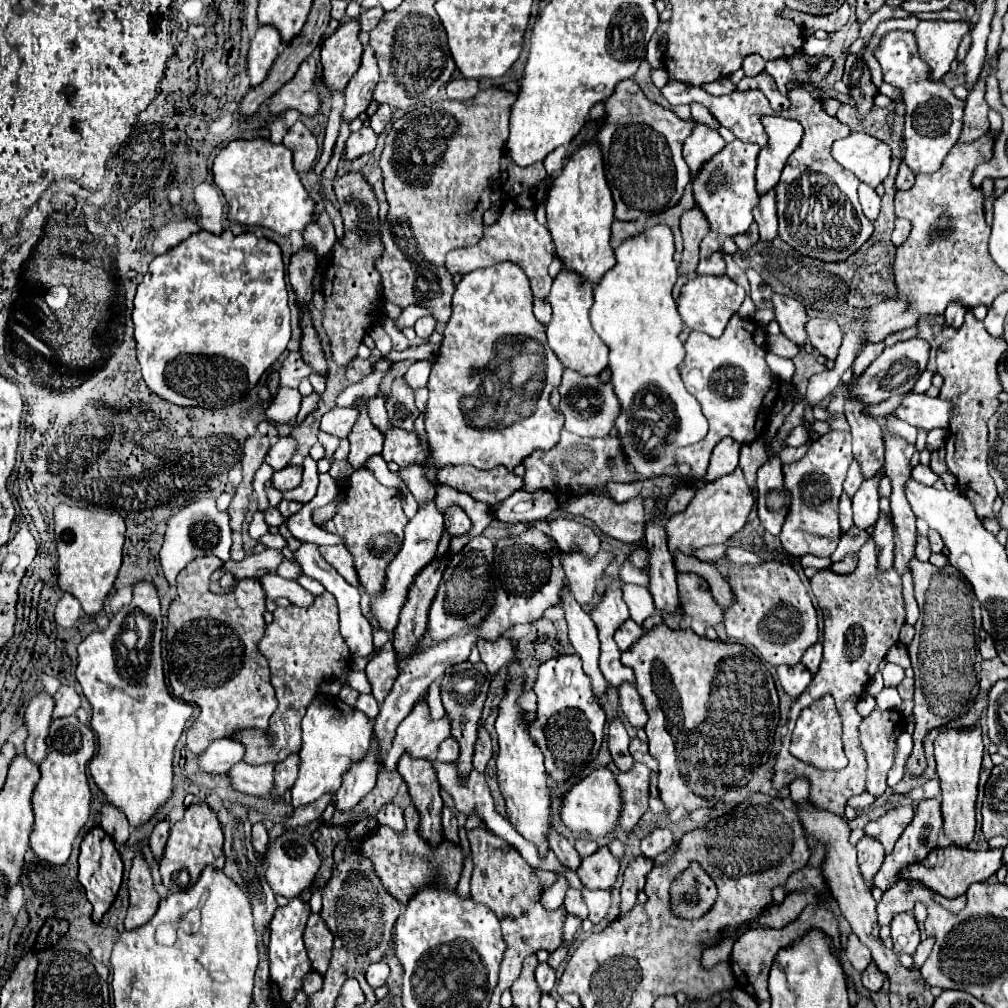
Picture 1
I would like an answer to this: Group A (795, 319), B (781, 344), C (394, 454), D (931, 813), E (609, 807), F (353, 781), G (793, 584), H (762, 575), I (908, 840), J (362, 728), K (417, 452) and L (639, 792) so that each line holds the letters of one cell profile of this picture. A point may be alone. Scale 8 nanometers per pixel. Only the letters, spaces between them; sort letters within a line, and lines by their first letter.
A
B
C K
D I
E
F
G H
J
L

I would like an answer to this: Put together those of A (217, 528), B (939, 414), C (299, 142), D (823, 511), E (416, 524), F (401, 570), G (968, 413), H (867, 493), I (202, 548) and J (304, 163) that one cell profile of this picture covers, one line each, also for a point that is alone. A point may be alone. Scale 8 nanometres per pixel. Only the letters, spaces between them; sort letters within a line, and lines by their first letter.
A I
B
C J
D
E F
G
H

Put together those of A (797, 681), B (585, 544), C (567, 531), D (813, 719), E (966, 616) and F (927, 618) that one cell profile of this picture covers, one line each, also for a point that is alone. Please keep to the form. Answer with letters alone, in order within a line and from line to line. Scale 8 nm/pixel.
A
B C
D
E F

